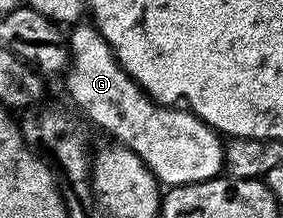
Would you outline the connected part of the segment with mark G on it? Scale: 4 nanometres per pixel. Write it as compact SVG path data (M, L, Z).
M77 24L68 31L69 64L64 71L65 90L69 98L98 126L110 134L112 141L126 146L150 169L150 172L166 187L186 186L192 182L206 182L208 178L216 178L222 173L225 164L225 147L222 135L211 129L202 118L198 118L188 108L163 106L153 101L144 88L132 78L119 64L113 55L113 49L103 40L96 26Z

